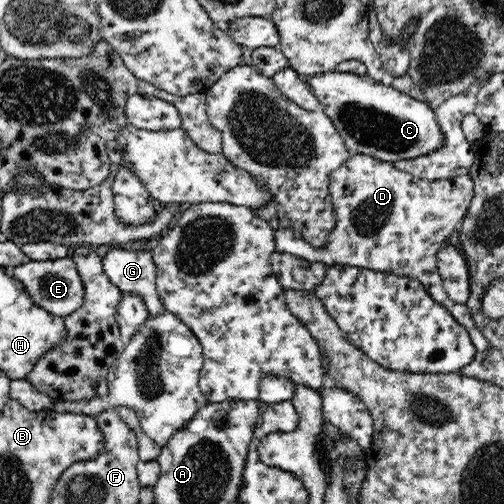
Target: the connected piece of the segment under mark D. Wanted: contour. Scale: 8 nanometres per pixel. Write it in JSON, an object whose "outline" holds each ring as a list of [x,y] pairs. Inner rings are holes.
{"outline":[[[354,154],[340,168],[330,174],[329,191],[335,207],[336,224],[322,248],[312,248],[312,245],[292,229],[275,231],[275,251],[288,253],[310,262],[321,262],[327,266],[348,265],[368,269],[380,273],[394,274],[398,277],[409,277],[420,282],[424,291],[428,291],[434,303],[442,305],[446,311],[468,331],[470,339],[477,352],[492,348],[483,332],[475,325],[474,319],[466,304],[456,305],[445,294],[443,279],[438,275],[437,252],[446,244],[446,240],[466,216],[474,196],[474,183],[470,175],[460,175],[429,181],[416,178],[409,172],[398,170],[393,162],[374,158],[369,154]]]}

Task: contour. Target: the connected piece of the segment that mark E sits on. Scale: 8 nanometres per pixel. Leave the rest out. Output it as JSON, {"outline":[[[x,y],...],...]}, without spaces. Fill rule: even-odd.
{"outline":[[[70,256],[56,260],[28,261],[10,269],[13,277],[20,280],[32,301],[53,316],[66,318],[84,306],[84,285],[80,272]]]}

